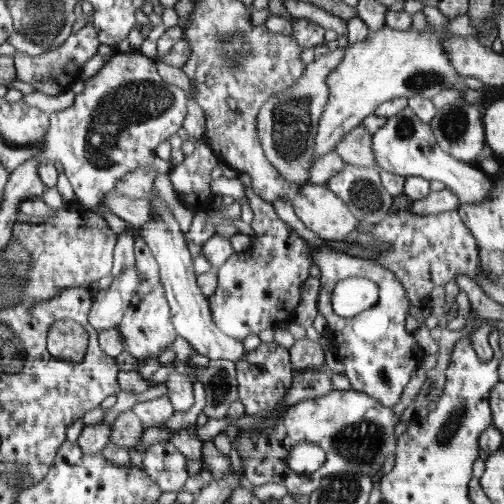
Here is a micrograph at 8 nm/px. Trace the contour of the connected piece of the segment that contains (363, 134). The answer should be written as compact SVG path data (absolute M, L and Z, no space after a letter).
M366 126L354 128L354 131L334 148L334 152L348 164L379 168L371 148L372 136Z

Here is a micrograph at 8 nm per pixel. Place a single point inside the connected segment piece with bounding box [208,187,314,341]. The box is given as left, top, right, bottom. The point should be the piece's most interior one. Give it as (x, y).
(257, 289)

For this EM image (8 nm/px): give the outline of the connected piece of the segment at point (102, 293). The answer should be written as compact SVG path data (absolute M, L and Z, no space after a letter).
M132 265L124 273L113 278L108 289L100 289L91 304L90 324L100 332L118 327L124 313L138 290L138 267Z

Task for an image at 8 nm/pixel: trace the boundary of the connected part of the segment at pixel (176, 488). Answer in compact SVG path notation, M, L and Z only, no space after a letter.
M168 440L152 444L144 452L144 470L162 492L179 493L189 477L188 466L186 456Z

